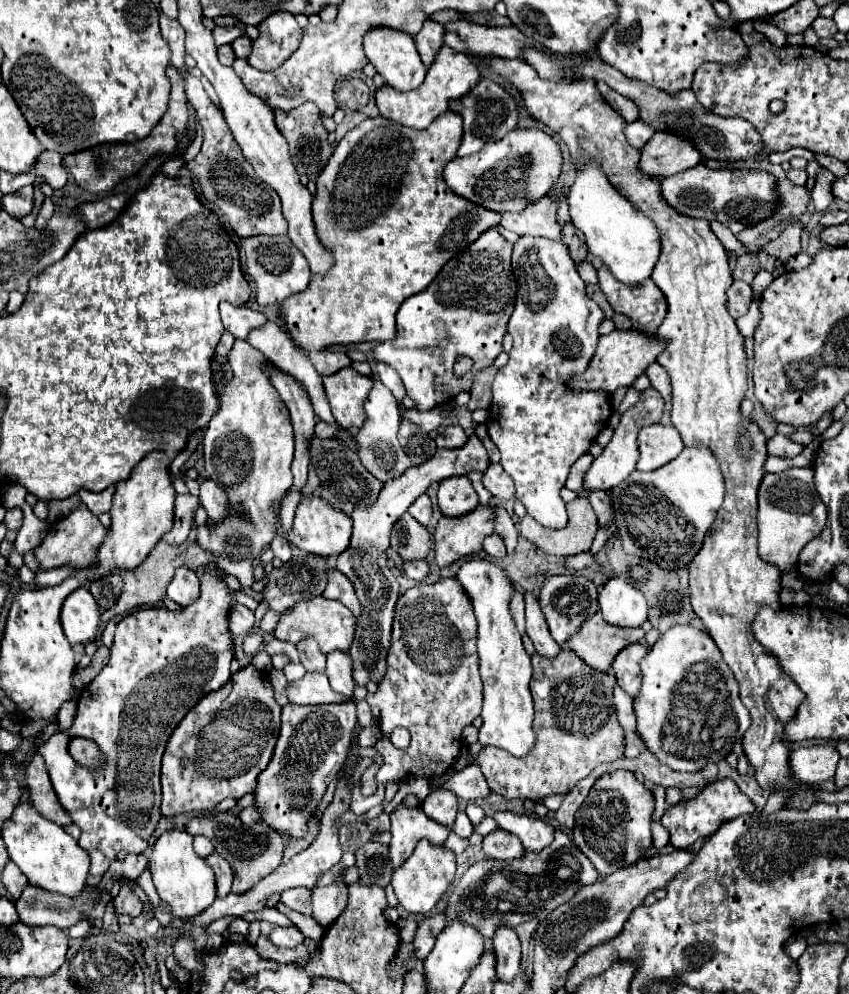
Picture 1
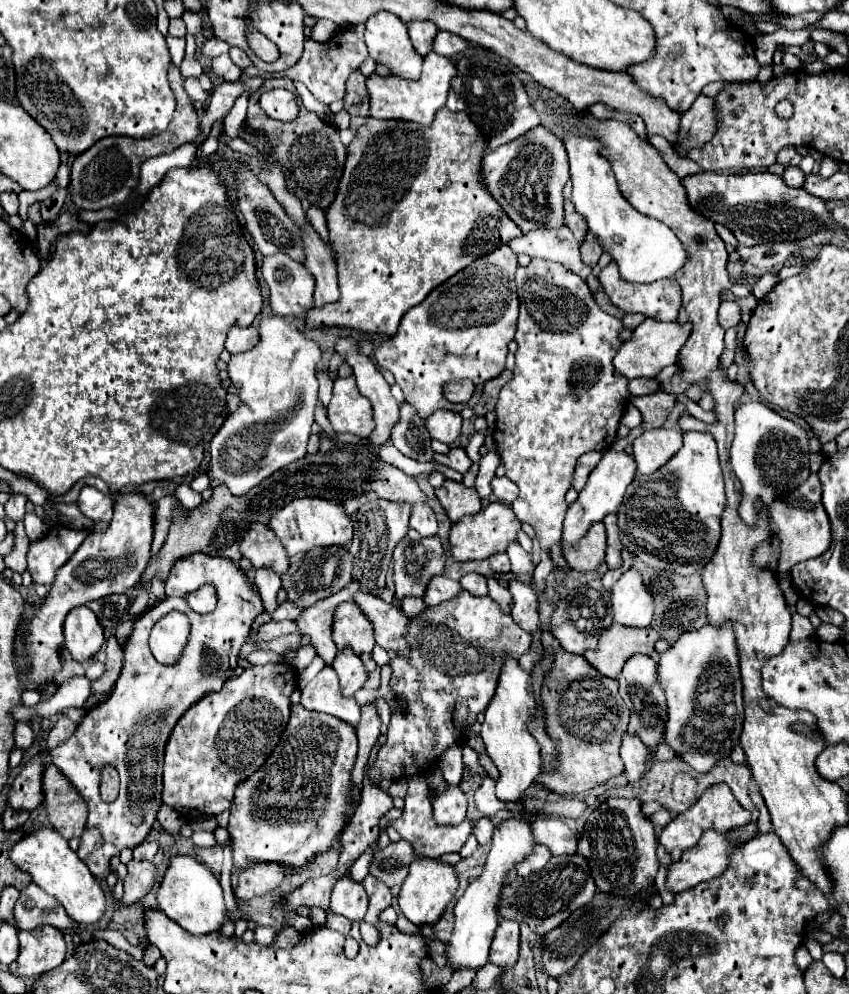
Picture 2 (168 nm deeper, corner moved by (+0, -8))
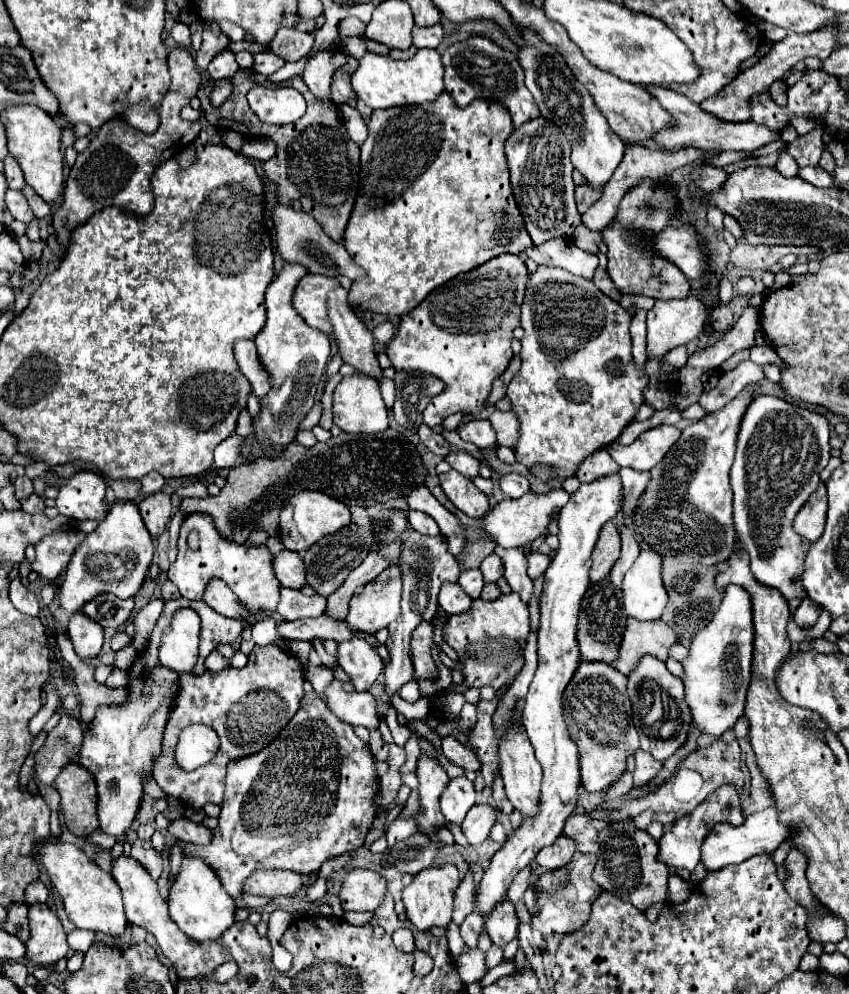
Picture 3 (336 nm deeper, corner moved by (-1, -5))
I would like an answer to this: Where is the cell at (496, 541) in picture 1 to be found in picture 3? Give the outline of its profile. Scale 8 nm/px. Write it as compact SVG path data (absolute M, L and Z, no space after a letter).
M489 554L481 564L481 572L485 582L497 582L503 576L503 560L497 554Z

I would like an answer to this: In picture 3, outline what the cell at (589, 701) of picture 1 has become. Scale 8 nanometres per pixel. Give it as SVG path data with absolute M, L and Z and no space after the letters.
M581 660L577 666L577 688L565 688L563 692L563 718L571 740L579 748L579 778L587 792L607 790L625 772L627 756L639 748L625 688L627 676L613 670L609 664Z

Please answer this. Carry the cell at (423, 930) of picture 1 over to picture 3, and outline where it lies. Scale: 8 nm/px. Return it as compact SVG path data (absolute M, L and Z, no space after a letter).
M467 874L457 892L455 892L455 902L453 902L453 922L457 926L463 924L463 920L473 912L473 890L475 890L475 884L473 884L473 876Z

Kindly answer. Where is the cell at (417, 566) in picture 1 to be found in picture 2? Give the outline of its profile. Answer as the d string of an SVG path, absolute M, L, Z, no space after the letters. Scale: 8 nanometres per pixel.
M438 575L428 583L428 591L424 595L424 603L426 605L440 605L444 601L450 601L452 597L456 597L462 591L460 583L446 577L446 575Z

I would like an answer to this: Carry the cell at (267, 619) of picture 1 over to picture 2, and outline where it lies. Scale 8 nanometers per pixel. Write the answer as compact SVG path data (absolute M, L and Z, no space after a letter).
M352 581L338 593L334 593L328 599L318 601L316 605L304 609L304 613L296 619L300 633L308 635L312 645L318 649L318 655L324 659L326 665L330 665L336 657L336 643L332 641L332 615L336 611L336 605L342 601L352 599L360 591L360 583Z

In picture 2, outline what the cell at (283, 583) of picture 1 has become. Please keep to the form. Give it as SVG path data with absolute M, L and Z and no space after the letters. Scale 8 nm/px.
M332 545L332 547L316 547L304 553L300 559L290 563L288 573L282 577L282 587L288 591L288 601L298 607L312 607L316 601L334 595L338 589L346 587L352 581L352 555L348 553L348 545Z

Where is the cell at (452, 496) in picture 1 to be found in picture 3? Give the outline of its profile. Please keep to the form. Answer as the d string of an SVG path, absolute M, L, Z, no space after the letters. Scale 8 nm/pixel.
M449 470L447 474L439 476L439 482L441 482L445 496L463 514L467 514L471 518L481 518L487 514L489 500L481 490L477 490L477 486L469 478L457 474L457 470Z

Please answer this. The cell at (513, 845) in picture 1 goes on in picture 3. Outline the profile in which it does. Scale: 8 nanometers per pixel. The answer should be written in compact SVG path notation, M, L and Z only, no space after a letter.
M559 836L555 840L555 844L547 846L545 850L541 850L535 860L537 860L537 864L541 868L555 870L557 866L563 866L565 862L569 862L571 856L573 856L573 852L575 852L573 842L569 842L569 838L565 838L565 836Z

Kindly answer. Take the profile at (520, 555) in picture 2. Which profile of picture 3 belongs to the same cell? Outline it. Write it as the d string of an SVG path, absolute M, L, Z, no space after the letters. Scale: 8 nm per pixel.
M529 552L527 554L527 574L535 580L539 574L543 574L547 570L549 562L551 562L551 558L541 552Z

